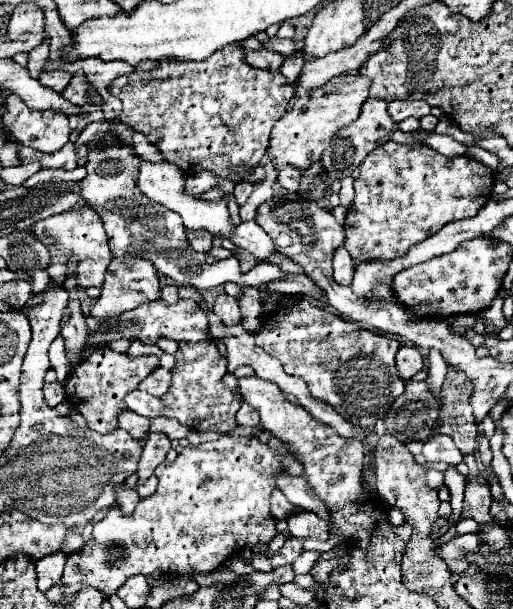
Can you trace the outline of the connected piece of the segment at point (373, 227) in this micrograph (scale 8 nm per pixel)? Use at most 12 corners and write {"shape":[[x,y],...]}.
{"shape":[[387,142],[345,220],[355,266],[489,202],[493,170]]}

